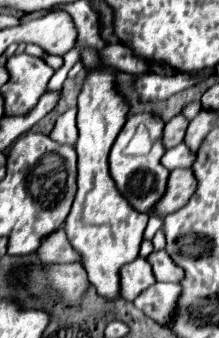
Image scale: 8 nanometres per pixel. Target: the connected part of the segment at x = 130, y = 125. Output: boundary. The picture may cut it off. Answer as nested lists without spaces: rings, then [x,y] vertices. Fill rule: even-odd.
[[[132,114],[132,116],[128,116],[122,132],[118,134],[118,138],[110,150],[110,174],[112,174],[120,194],[126,200],[130,200],[130,206],[134,210],[144,212],[144,214],[152,214],[152,208],[158,204],[160,196],[164,196],[164,192],[166,192],[166,184],[168,184],[168,176],[170,176],[170,170],[166,170],[160,162],[166,152],[166,148],[162,144],[162,130],[164,130],[164,120],[160,116]],[[138,126],[144,126],[150,136],[150,150],[144,154],[130,150],[130,140],[134,138]]]

